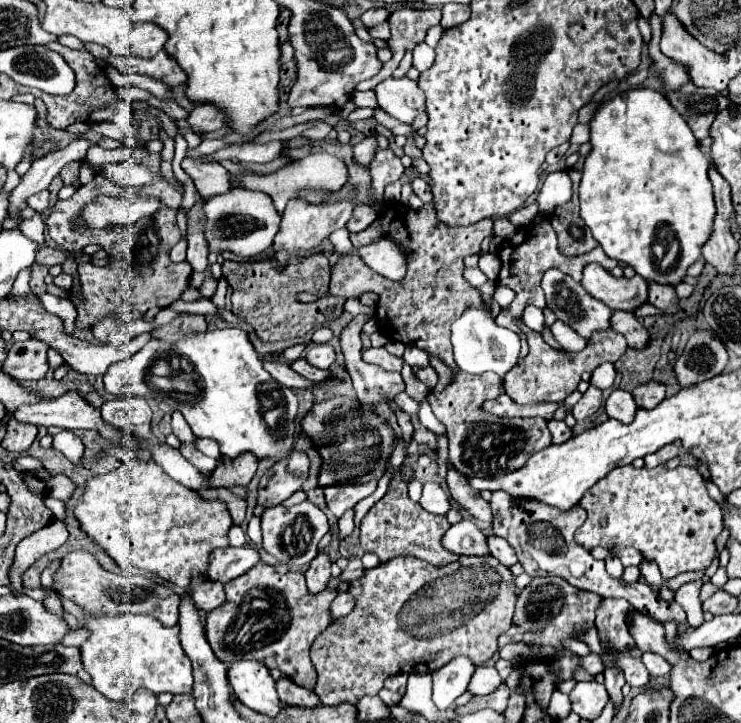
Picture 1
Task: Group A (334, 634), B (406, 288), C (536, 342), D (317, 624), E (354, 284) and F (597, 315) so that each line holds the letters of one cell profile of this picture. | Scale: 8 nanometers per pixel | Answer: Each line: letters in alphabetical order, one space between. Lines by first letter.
A
B E
C
D
F

